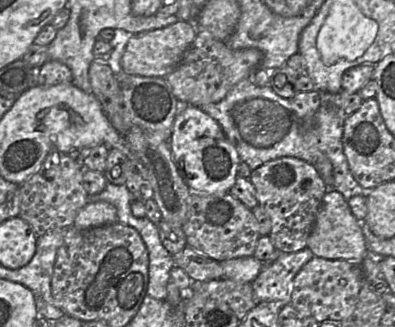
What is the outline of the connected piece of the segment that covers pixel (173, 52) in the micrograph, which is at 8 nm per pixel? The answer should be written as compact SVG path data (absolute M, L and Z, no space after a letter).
M179 21L162 29L133 34L128 37L121 58L121 70L131 75L165 78L176 68L196 35L195 28L185 21Z

